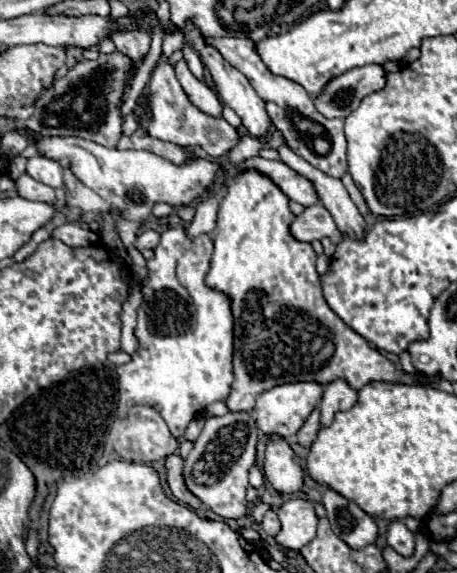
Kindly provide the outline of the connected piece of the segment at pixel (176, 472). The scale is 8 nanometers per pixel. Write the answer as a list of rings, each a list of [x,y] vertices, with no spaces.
[[[173,454],[173,456],[167,458],[165,466],[167,466],[167,484],[169,484],[171,492],[173,492],[173,496],[183,504],[187,504],[187,506],[191,506],[195,510],[201,510],[203,508],[201,500],[197,496],[193,496],[185,486],[185,480],[183,480],[183,458],[179,454]]]

